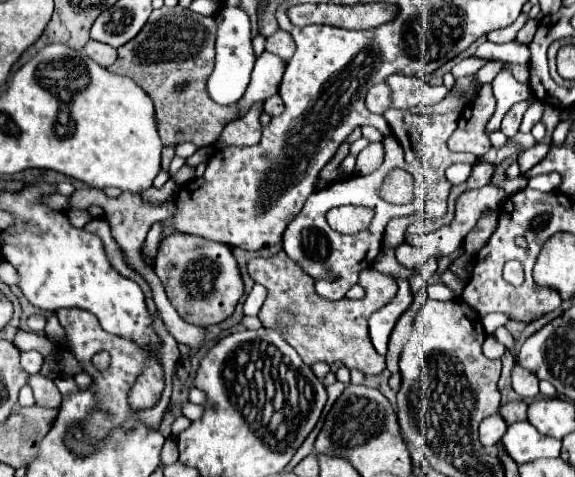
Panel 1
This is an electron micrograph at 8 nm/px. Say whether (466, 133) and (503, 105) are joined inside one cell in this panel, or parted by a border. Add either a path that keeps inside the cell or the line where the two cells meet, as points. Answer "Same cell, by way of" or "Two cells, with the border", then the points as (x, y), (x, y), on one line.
Two cells, with the border (489, 86), (492, 87), (496, 98), (495, 113), (485, 126), (485, 134), (490, 137)

